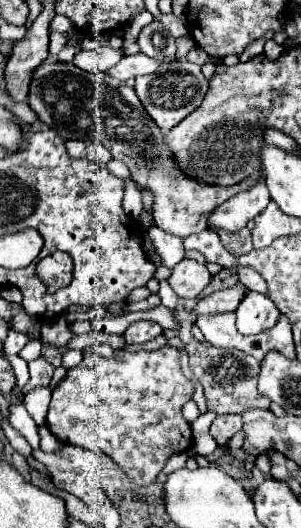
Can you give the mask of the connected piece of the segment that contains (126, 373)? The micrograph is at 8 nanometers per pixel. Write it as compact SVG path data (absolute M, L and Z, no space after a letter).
M165 345L157 351L117 351L115 357L103 359L95 351L95 347L89 347L83 351L83 355L83 361L77 367L69 369L67 377L53 389L53 399L47 413L49 431L67 445L109 455L137 485L155 483L169 455L183 453L193 445L191 427L181 415L181 407L193 395L193 385L183 377L179 369L179 351Z

